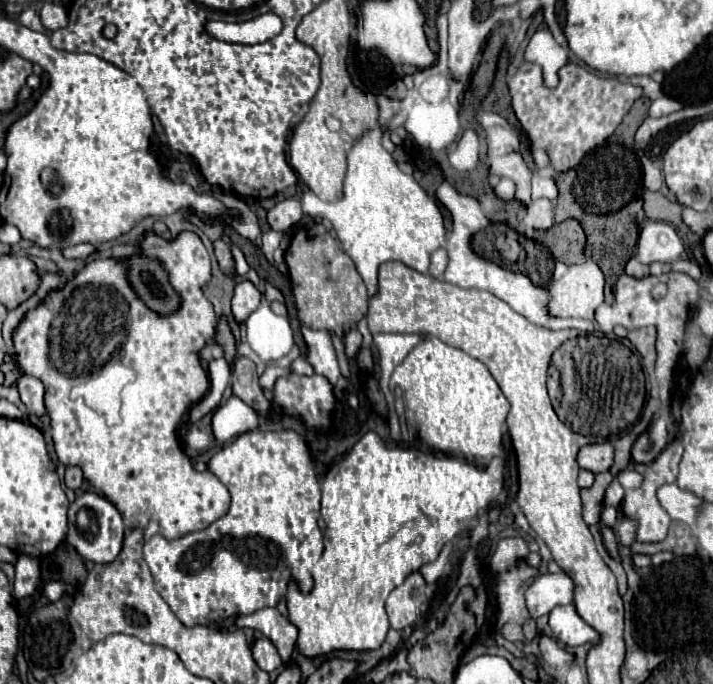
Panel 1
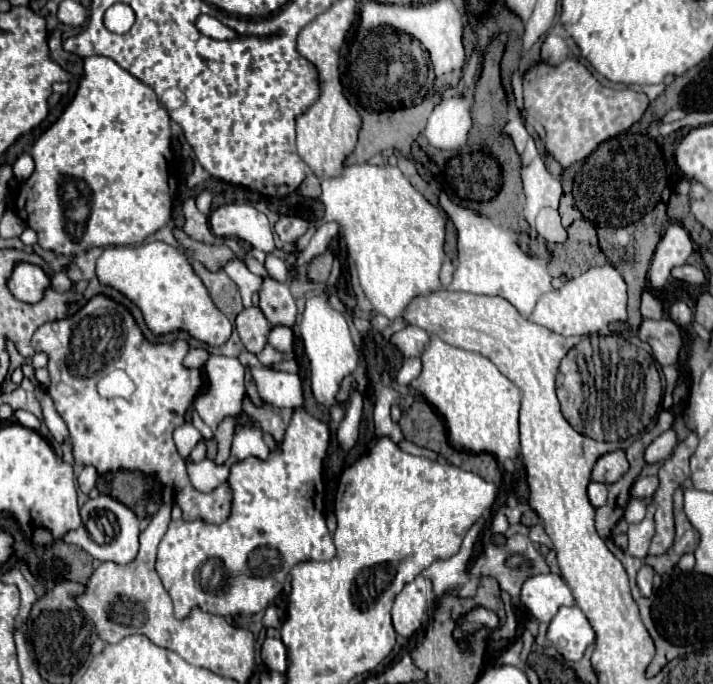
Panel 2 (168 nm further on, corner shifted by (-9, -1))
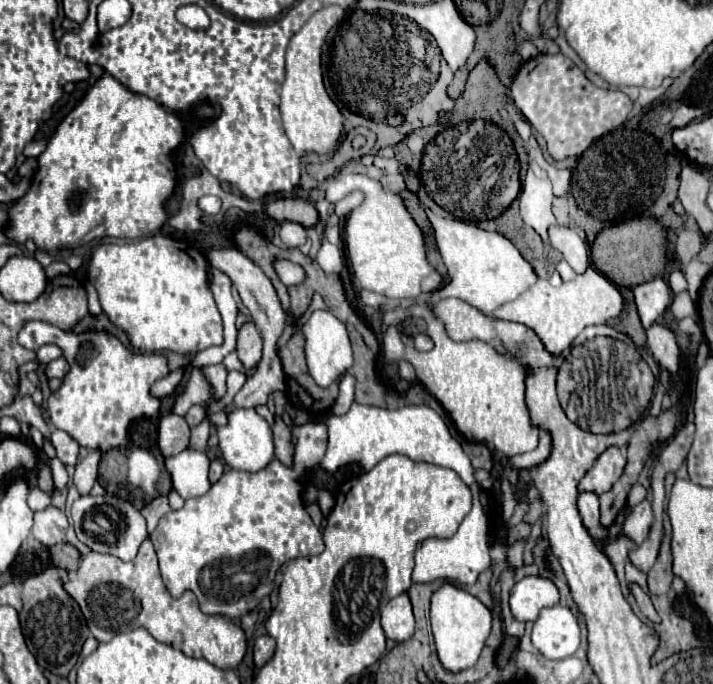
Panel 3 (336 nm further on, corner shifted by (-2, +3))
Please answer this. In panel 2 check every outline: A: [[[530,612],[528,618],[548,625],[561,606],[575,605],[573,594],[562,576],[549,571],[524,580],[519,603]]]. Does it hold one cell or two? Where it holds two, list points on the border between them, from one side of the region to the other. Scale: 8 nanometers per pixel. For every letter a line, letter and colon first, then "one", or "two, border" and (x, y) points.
A: one

